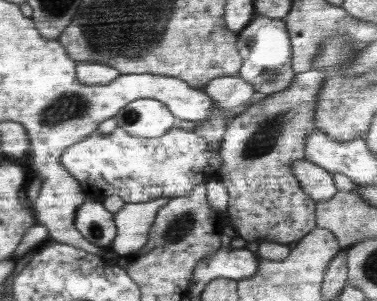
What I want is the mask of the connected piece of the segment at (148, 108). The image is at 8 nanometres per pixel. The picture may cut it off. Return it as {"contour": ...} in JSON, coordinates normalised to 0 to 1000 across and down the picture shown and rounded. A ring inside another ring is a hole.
{"contour":[[[406,326],[353,332],[302,385],[310,419],[345,452],[379,462],[435,452],[469,389],[422,332]]]}

